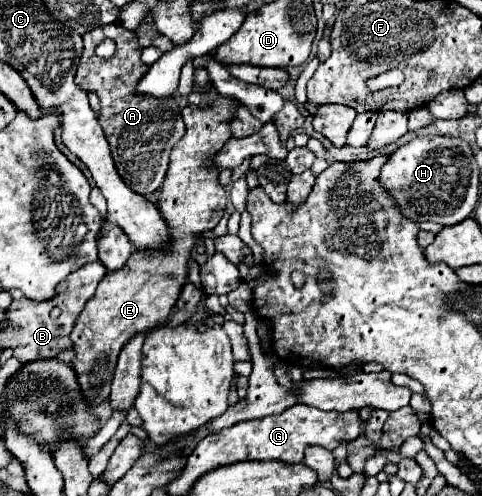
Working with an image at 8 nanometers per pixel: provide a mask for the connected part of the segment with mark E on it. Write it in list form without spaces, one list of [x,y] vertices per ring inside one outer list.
[[[217,96],[209,108],[199,108],[187,104],[183,108],[185,136],[171,150],[169,170],[159,192],[159,212],[167,220],[171,232],[171,252],[133,252],[125,268],[119,272],[107,272],[99,282],[95,296],[87,302],[79,314],[75,328],[71,332],[71,342],[75,358],[71,368],[77,374],[83,398],[89,408],[105,402],[109,396],[109,386],[113,380],[115,364],[123,346],[137,334],[149,332],[161,326],[171,312],[189,274],[189,260],[193,250],[193,238],[203,232],[211,232],[227,204],[225,188],[219,184],[219,170],[213,162],[215,154],[231,138],[231,116],[235,116],[237,100],[227,96]]]

